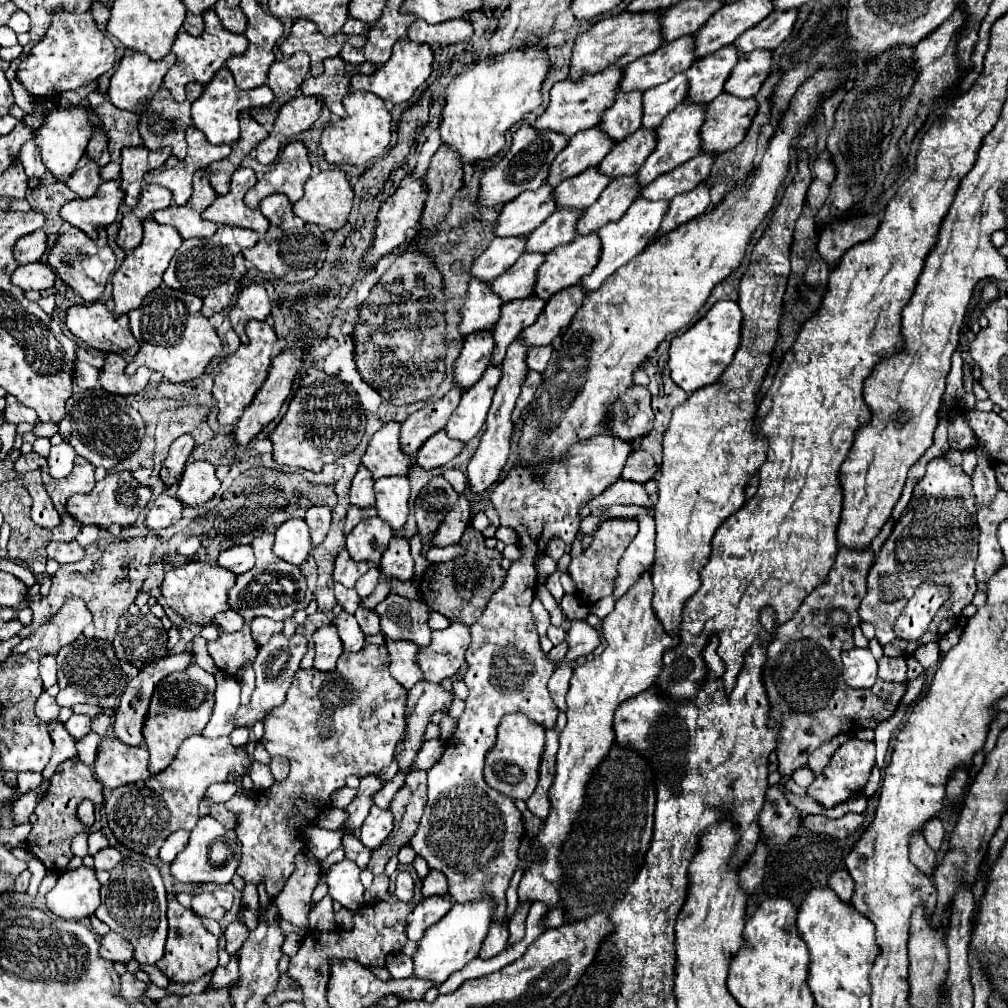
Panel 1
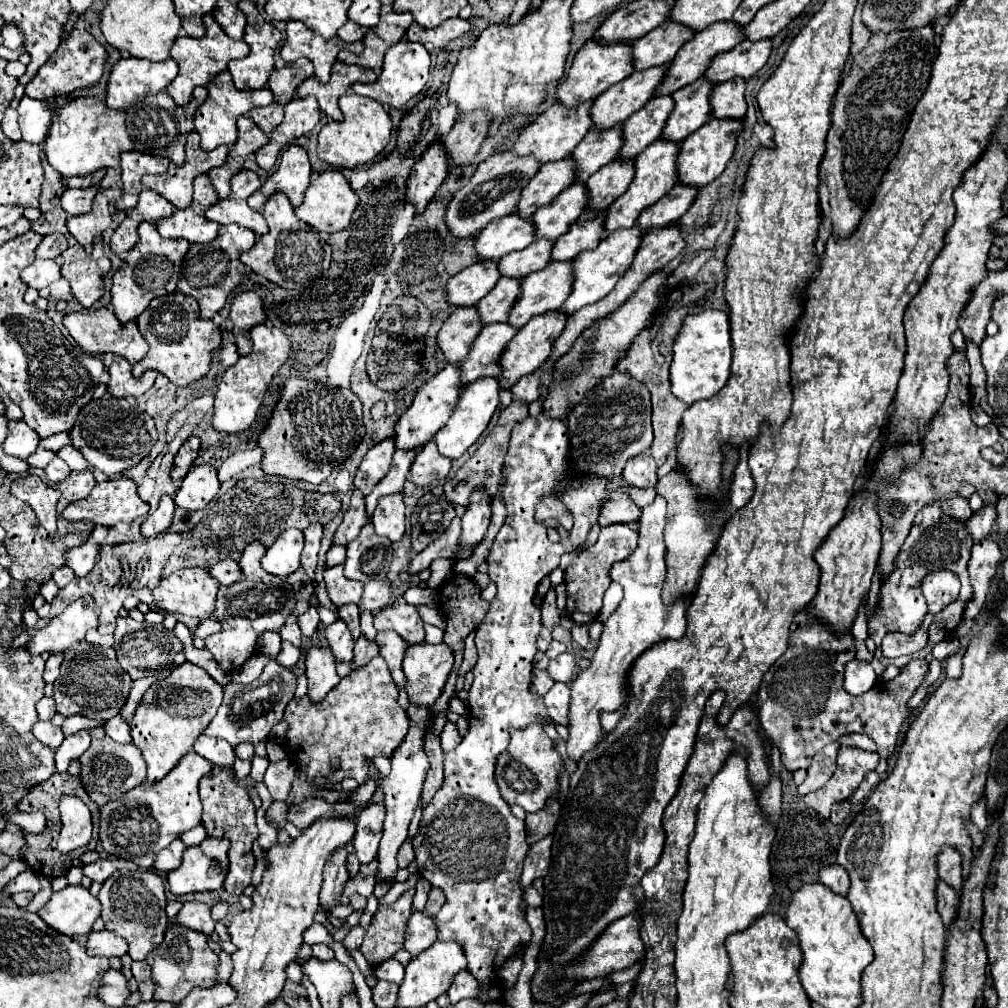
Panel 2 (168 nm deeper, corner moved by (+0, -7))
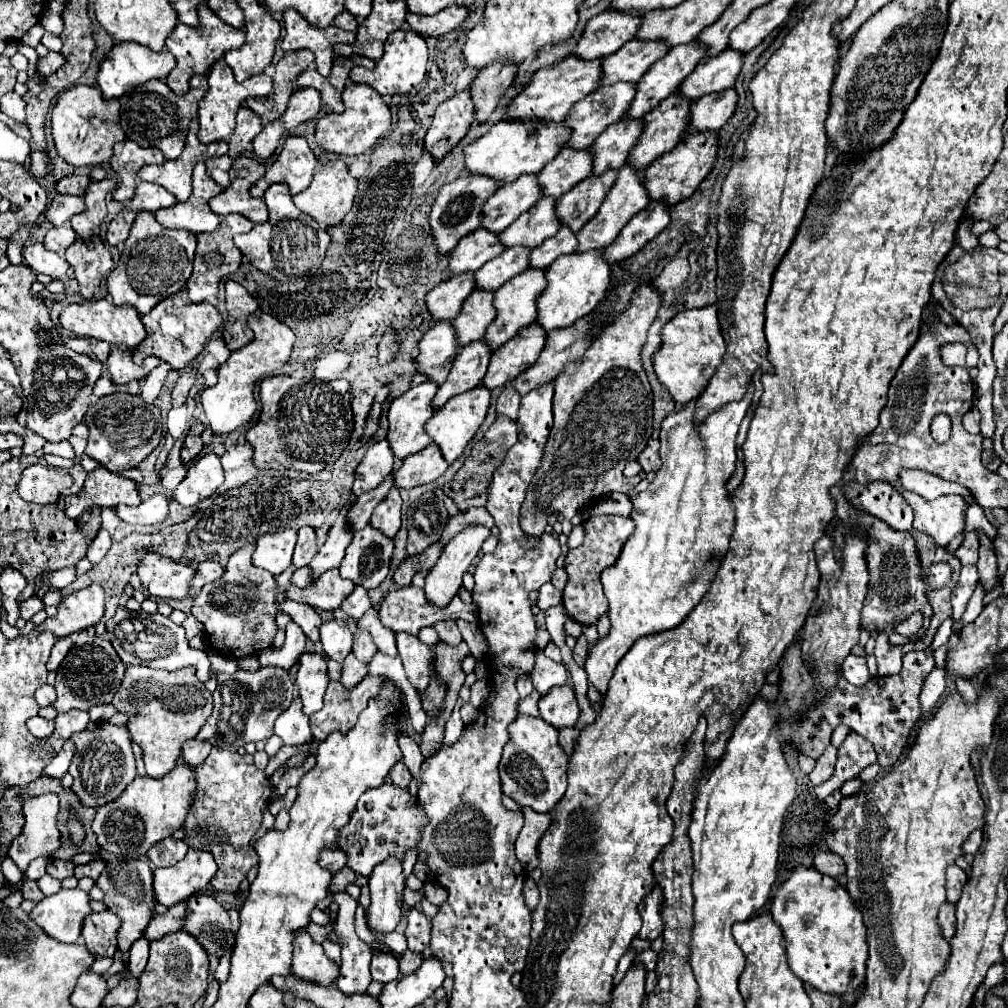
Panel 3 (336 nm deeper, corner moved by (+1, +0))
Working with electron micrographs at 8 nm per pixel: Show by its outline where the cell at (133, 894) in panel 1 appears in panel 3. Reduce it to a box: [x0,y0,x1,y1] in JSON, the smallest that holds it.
[97,857,153,951]

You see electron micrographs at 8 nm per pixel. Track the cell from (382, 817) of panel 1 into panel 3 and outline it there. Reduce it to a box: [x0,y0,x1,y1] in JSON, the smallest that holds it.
[335,783,427,877]

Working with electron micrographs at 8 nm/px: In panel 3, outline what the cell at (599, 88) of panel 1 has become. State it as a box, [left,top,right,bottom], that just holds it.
[463,123,569,183]

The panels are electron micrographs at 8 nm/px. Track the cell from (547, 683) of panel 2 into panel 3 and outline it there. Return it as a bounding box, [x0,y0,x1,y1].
[517,691,539,715]

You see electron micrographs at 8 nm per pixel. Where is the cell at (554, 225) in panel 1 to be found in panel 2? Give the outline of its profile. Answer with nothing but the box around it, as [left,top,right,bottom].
[500,238,554,278]

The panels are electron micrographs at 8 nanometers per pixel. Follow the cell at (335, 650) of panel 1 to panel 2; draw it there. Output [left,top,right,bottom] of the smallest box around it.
[306,646,340,700]

